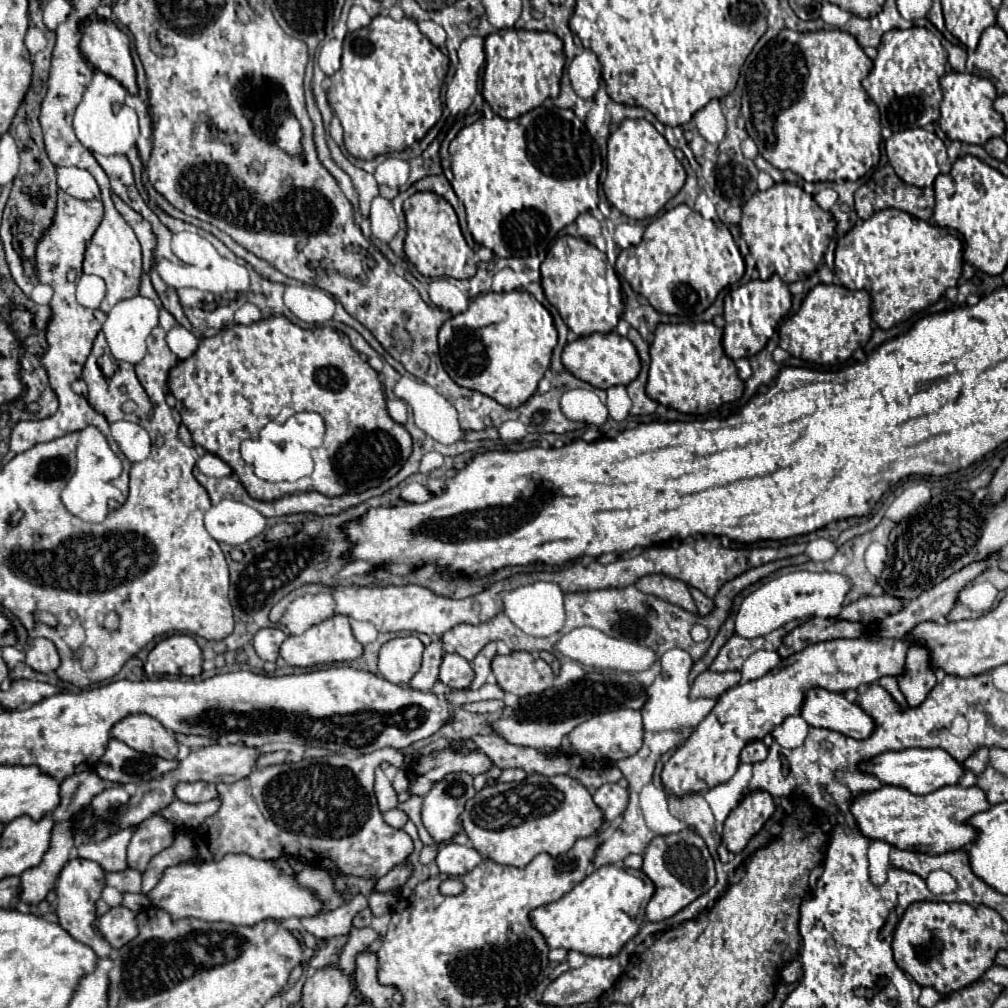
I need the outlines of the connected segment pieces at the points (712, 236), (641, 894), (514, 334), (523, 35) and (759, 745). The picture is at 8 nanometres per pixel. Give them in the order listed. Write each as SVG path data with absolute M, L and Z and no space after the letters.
M682 204L650 222L642 242L622 250L614 268L654 310L694 318L710 308L720 290L740 282L744 276L744 258L724 222L706 220Z
M606 864L586 876L560 900L536 908L530 918L550 948L578 950L588 956L614 956L638 934L646 918L646 902L652 896L654 882L642 870L632 870L624 864Z
M512 290L502 294L496 294L496 292L480 294L470 302L466 312L446 320L438 334L440 358L448 376L458 386L482 392L510 410L516 410L518 406L522 406L522 402L526 402L536 392L538 382L544 378L546 370L550 368L552 348L556 346L556 342L558 342L558 332L550 312L526 290Z
M504 28L486 36L486 70L482 96L506 120L516 120L522 114L544 104L546 98L556 98L564 70L562 40L552 32L530 32Z
M758 740L758 742L748 744L748 746L742 750L742 754L740 754L740 762L748 762L748 764L762 762L762 760L766 758L766 754L768 754L766 744L764 744L762 740Z

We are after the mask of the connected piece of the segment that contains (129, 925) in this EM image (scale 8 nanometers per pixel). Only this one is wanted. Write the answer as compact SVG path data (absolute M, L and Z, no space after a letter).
M124 906L110 908L104 916L98 918L98 930L110 942L110 946L118 950L126 942L130 942L138 936L136 912L124 908Z

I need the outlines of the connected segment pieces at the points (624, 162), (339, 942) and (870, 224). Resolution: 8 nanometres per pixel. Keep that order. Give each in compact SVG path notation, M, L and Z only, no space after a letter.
M624 120L616 132L610 134L608 138L608 176L604 180L604 194L608 202L618 208L622 214L626 214L632 220L644 220L656 216L670 198L674 198L680 188L684 186L686 172L682 164L676 160L674 150L670 144L664 140L662 134L648 122L648 120Z
M336 936L336 938L326 940L326 946L320 948L320 950L316 950L314 958L310 960L310 966L312 968L322 968L322 966L328 966L328 964L336 962L336 958L338 958L342 946L346 944L346 940L348 940L346 936Z
M888 208L854 226L846 236L838 240L834 274L848 290L866 290L872 296L872 318L878 328L888 330L900 322L906 322L916 312L936 304L950 286L958 284L962 276L962 250L964 242L958 230L940 228L918 220L908 212Z

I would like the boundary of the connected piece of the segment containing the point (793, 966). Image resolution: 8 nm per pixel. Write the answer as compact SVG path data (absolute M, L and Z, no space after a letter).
M800 960L788 962L788 964L778 972L778 976L780 976L780 982L784 982L784 984L794 984L794 982L798 982L798 980L802 978L802 964L800 964Z

